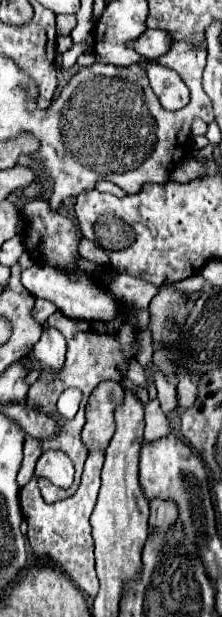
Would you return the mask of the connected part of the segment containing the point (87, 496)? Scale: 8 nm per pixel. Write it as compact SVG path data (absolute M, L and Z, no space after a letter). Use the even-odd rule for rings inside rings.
M89 452L87 462L85 462L85 470L83 470L83 478L81 478L81 486L77 488L77 492L71 498L59 500L55 504L47 504L41 498L35 480L31 480L19 492L21 512L23 512L23 516L29 524L27 538L29 538L29 544L33 548L33 552L45 564L63 570L75 582L75 586L79 586L89 596L95 596L97 590L99 590L99 580L95 576L93 538L91 538L89 516L93 512L97 492L99 492L99 484L101 484L101 480L99 480L101 466L103 466L103 452Z

